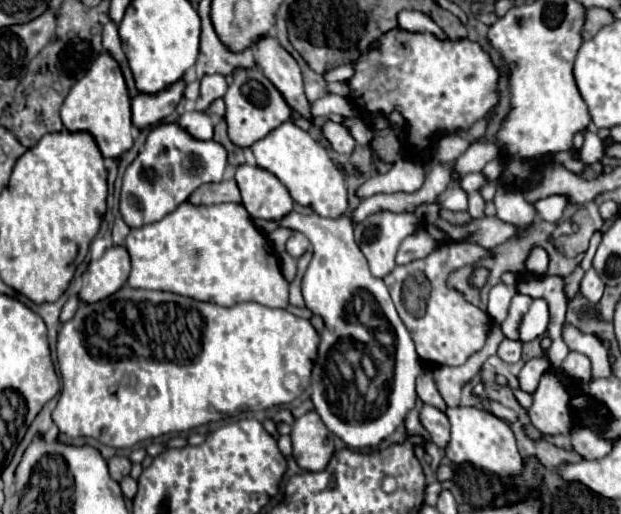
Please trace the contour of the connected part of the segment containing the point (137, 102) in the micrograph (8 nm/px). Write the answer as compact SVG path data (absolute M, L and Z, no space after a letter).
M179 81L171 85L169 89L157 93L157 95L143 95L139 93L131 101L131 113L133 113L133 125L137 129L149 129L151 125L161 123L165 117L169 117L183 93L185 81Z

